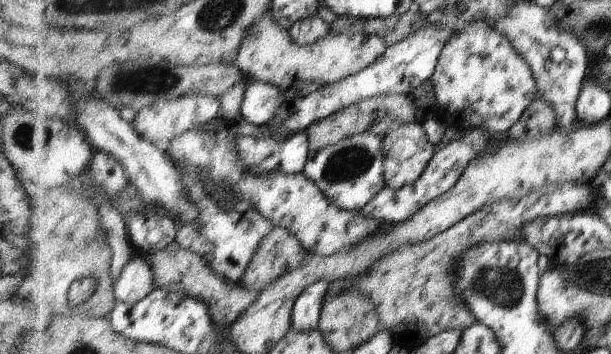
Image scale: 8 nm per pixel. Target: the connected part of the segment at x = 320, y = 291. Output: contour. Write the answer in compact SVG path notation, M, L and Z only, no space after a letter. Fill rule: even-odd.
M323 279L309 285L299 294L294 304L291 328L301 331L318 329L320 313L328 289L329 283Z

